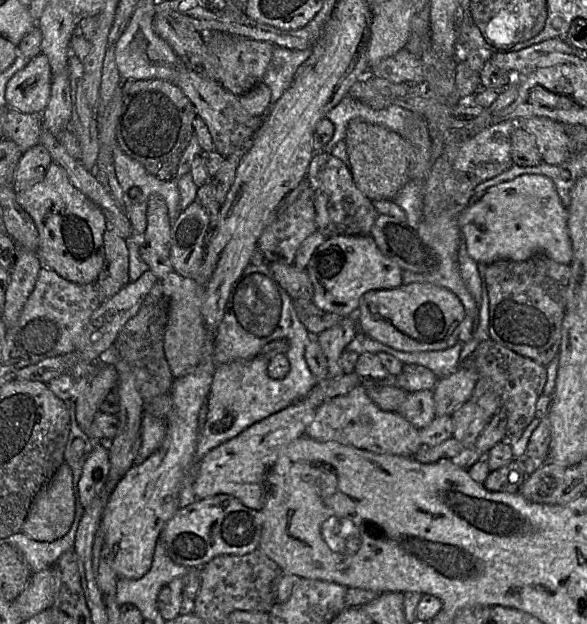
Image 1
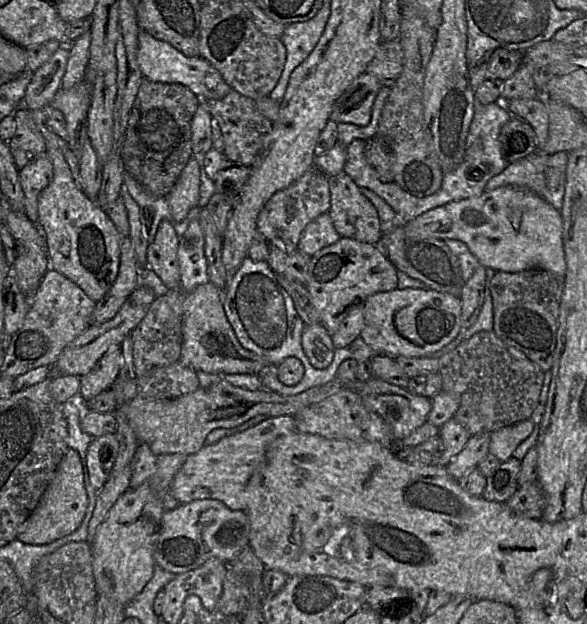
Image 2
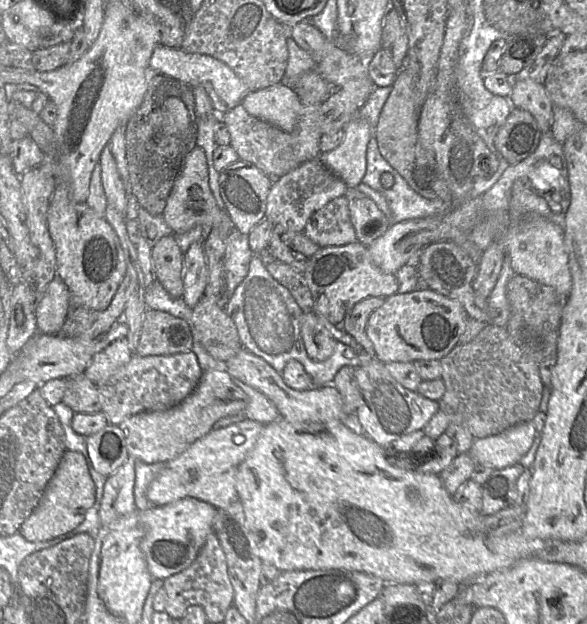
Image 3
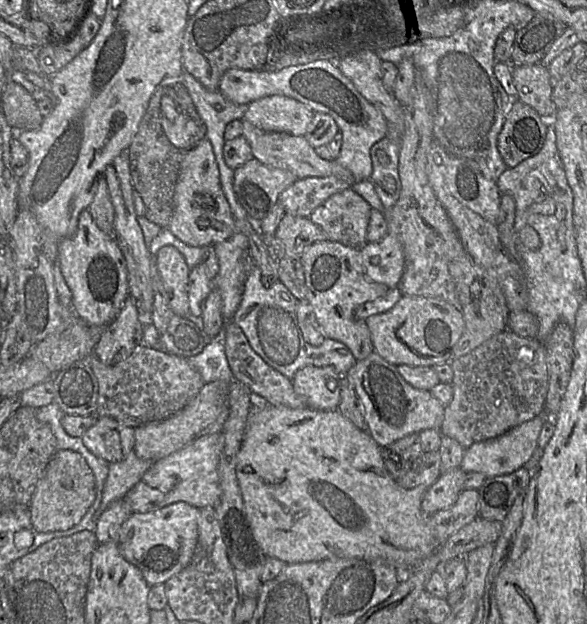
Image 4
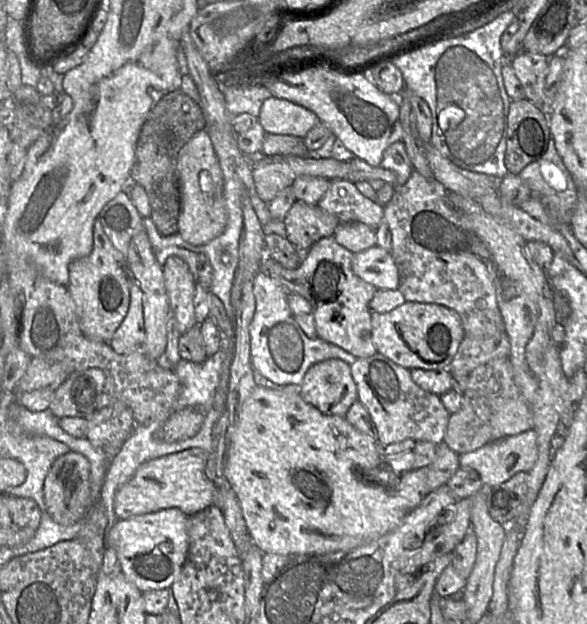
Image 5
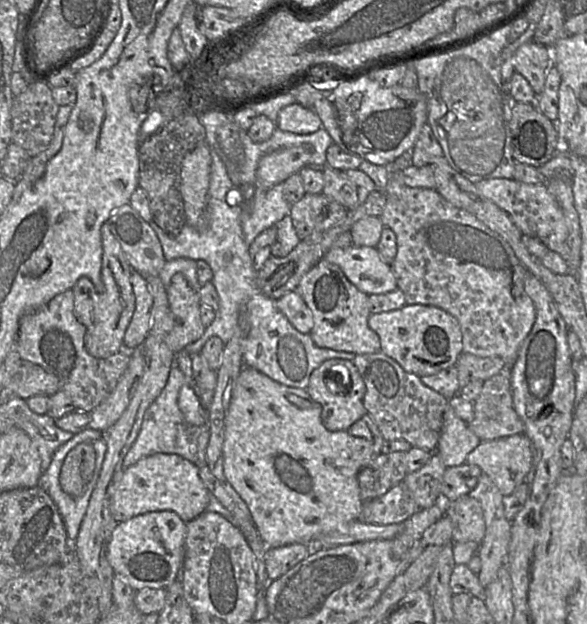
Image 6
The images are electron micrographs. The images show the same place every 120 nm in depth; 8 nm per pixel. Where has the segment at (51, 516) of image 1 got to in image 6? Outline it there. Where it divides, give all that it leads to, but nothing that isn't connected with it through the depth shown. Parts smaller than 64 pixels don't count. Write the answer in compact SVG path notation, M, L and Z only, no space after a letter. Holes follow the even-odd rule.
M91 442L76 445L66 455L59 474L62 490L72 497L80 496L93 475L96 452Z

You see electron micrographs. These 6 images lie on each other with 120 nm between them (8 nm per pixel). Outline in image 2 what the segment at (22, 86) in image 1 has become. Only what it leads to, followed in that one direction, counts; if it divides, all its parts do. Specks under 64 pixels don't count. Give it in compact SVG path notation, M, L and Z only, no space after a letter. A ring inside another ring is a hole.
M61 46L40 68L31 75L23 101L30 111L50 105L60 90L66 71L71 46Z

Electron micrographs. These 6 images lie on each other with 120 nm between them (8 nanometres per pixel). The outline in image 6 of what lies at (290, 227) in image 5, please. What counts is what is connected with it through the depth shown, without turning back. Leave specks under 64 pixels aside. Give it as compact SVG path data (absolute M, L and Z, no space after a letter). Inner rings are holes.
M305 194L293 204L289 216L300 241L320 235L341 223L348 210L332 198L319 194Z

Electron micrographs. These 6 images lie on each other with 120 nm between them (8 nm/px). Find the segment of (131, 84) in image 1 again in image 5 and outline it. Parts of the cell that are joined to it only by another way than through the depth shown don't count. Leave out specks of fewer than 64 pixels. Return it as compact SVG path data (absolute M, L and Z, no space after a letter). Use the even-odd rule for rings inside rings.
M181 89L165 94L142 123L130 181L145 189L151 206L150 218L163 236L178 233L181 206L178 176L180 151L197 132L204 130L205 126L206 120L201 107Z

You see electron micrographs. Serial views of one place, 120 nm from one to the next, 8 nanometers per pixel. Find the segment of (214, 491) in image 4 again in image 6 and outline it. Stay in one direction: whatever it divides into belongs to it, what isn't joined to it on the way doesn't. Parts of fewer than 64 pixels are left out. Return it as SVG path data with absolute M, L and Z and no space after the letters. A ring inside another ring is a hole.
M156 453L123 469L120 480L114 484L110 510L118 523L153 511L173 511L187 523L206 511L208 503L209 491L195 463L177 454Z

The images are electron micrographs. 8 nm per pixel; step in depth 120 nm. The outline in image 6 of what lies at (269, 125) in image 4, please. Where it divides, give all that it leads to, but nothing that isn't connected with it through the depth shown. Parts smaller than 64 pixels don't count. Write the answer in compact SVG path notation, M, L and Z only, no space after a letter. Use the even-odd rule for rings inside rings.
M293 103L279 111L276 127L295 134L310 134L322 127L322 121L312 110Z

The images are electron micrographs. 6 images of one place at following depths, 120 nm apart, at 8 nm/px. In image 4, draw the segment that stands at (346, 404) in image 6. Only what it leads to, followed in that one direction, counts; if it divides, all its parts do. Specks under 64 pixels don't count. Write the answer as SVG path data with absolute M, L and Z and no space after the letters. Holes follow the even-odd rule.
M306 366L295 373L291 382L295 392L306 400L308 407L321 411L330 411L338 410L342 379L343 375L337 373L332 366Z

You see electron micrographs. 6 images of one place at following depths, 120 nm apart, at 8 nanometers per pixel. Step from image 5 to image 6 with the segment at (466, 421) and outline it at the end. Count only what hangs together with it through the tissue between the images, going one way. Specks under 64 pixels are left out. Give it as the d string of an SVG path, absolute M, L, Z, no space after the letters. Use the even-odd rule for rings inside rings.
M509 370L484 380L473 406L474 419L468 426L482 442L525 432L525 424L514 408Z

